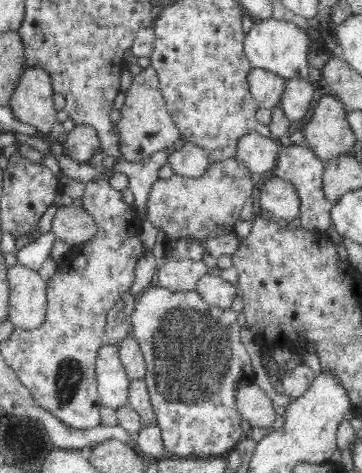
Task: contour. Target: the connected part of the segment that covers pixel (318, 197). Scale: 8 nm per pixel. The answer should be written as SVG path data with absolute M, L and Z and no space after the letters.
M285 142L282 145L274 167L277 176L291 182L297 190L299 208L297 217L300 218L303 228L312 232L321 231L327 233L332 227L330 222L330 209L333 203L325 198L322 190L322 171L325 162L319 159L306 145L296 145Z

